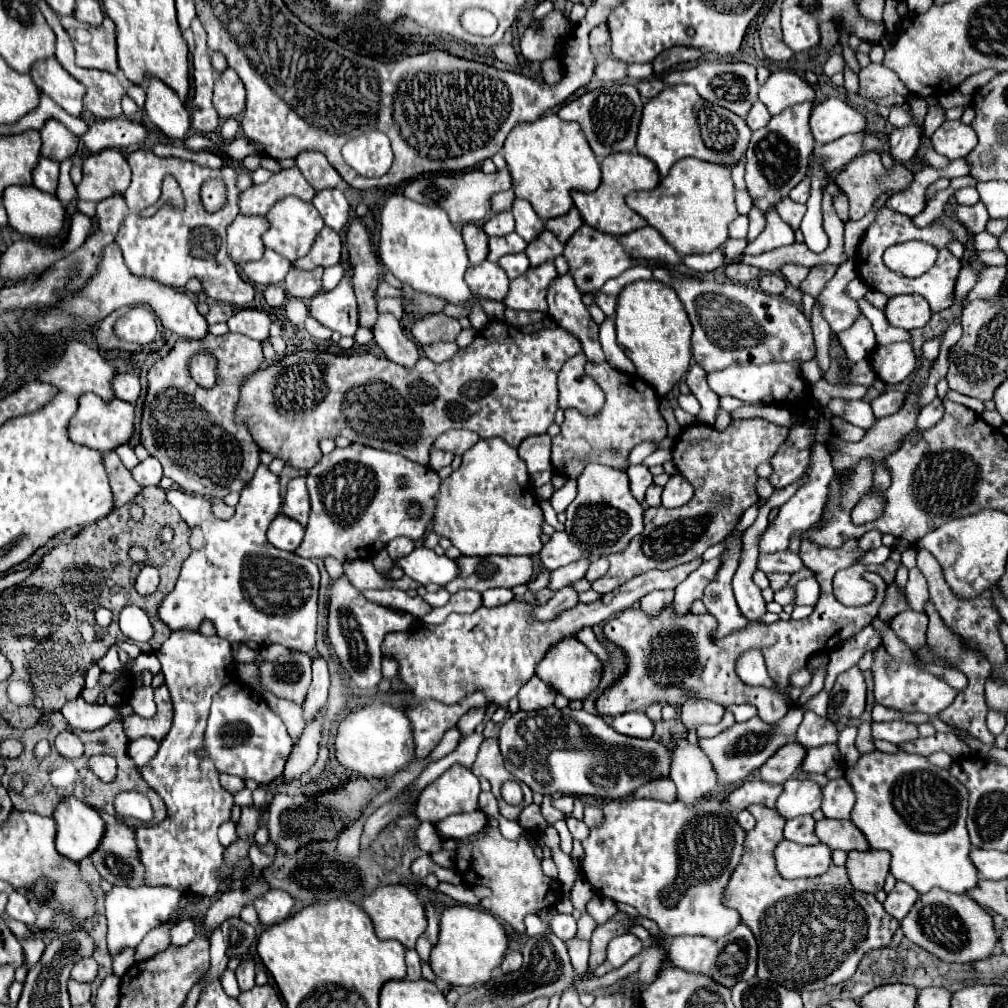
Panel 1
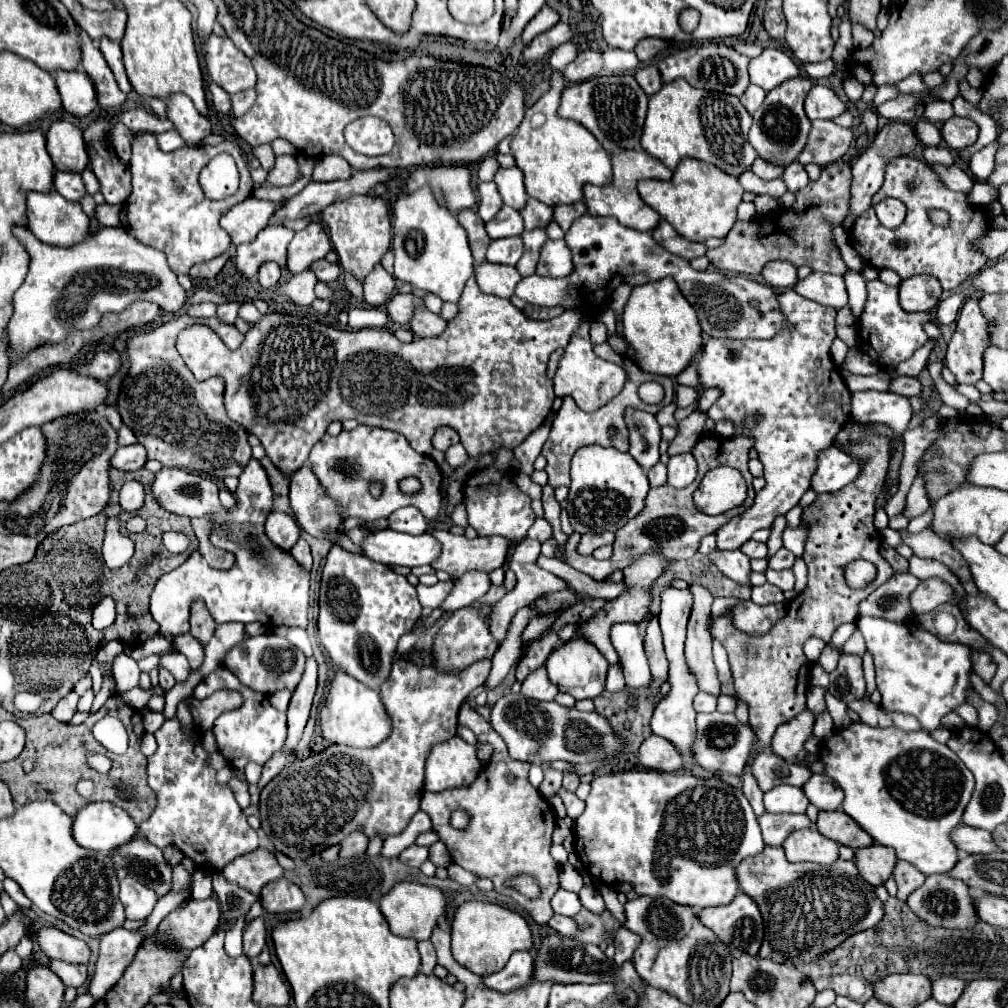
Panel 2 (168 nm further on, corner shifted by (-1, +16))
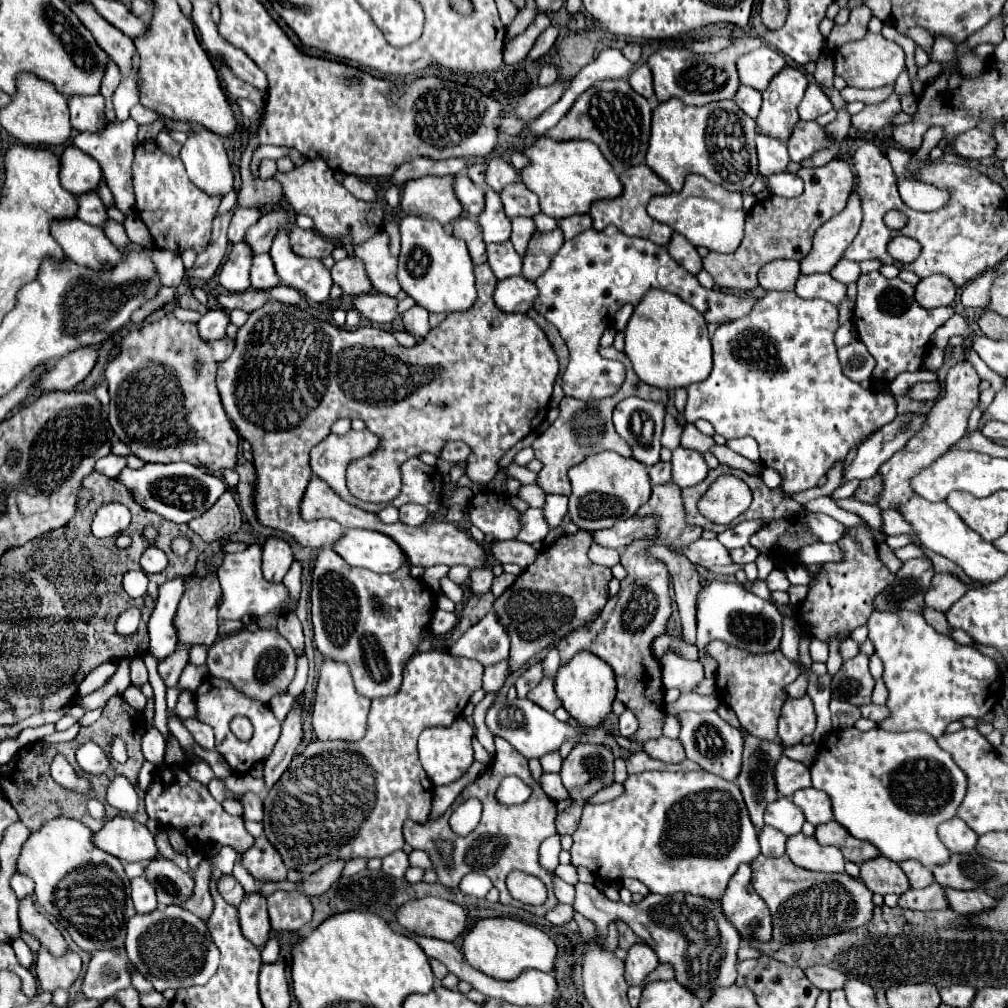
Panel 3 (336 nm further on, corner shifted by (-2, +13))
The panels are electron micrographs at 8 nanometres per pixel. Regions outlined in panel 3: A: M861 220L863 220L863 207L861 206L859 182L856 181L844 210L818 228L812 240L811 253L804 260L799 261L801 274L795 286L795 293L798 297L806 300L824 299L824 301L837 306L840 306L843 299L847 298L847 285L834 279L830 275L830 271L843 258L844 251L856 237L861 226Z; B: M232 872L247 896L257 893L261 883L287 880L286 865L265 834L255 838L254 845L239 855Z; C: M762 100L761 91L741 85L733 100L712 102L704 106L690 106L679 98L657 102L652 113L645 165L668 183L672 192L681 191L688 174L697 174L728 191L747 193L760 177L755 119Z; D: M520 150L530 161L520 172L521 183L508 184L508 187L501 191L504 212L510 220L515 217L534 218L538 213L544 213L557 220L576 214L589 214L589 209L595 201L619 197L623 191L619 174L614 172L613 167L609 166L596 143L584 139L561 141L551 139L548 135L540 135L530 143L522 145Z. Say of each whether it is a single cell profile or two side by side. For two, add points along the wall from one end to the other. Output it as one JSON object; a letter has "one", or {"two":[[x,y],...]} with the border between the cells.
{"A":{"two":[[829,272],[815,272],[801,274]]},"B":{"two":[[240,854],[240,864],[260,883]]},"C":{"two":[[732,100],[745,114],[754,119]]},"D":{"two":[[521,182],[537,196],[541,212]]}}

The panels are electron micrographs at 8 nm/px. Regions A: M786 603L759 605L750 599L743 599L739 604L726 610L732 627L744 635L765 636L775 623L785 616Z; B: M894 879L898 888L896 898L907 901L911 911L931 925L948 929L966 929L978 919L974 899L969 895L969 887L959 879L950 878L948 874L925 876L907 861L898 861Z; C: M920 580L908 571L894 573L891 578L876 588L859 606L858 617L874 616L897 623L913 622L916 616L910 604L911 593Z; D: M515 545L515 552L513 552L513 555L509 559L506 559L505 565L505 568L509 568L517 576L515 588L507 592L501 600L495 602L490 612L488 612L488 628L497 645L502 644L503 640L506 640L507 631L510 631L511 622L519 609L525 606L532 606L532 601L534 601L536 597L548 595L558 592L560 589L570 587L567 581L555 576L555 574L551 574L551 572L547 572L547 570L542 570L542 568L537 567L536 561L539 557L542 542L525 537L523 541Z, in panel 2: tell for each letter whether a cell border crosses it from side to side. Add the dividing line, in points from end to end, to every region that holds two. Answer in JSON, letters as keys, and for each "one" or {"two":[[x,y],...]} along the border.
{"A":"one","B":{"two":[[926,876],[916,888],[906,900]]},"C":"one","D":"one"}

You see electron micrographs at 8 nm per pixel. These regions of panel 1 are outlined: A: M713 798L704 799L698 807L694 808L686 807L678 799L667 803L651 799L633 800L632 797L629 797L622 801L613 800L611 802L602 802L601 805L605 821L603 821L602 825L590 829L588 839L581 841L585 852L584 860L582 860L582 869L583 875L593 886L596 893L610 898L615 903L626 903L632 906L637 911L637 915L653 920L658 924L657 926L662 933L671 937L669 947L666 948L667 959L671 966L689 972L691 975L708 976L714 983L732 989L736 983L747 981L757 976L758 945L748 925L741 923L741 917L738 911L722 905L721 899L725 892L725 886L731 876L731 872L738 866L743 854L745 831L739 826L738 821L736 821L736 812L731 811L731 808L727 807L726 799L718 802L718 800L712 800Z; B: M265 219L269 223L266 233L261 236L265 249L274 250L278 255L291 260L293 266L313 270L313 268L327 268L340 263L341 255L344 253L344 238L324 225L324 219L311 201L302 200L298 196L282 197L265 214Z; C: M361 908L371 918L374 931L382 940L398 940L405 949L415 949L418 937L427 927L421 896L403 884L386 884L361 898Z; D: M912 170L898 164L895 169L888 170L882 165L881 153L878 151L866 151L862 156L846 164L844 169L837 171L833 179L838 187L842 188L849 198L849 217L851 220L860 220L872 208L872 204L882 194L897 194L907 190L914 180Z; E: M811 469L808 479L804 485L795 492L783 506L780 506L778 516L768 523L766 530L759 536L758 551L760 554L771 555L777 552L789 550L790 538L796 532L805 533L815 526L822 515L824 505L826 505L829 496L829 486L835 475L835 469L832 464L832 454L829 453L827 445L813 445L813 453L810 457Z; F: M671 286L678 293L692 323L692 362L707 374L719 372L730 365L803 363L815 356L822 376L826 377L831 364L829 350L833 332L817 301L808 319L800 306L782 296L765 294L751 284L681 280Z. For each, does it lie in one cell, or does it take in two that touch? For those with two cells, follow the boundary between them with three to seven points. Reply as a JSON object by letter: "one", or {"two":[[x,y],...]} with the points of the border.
{"A":{"two":[[741,923],[717,939],[711,939],[704,935],[687,934],[671,937]]},"B":{"two":[[324,225],[315,236],[310,249],[292,263]]},"C":"one","D":"one","E":"one","F":{"two":[[809,318],[813,337],[816,356]]}}

